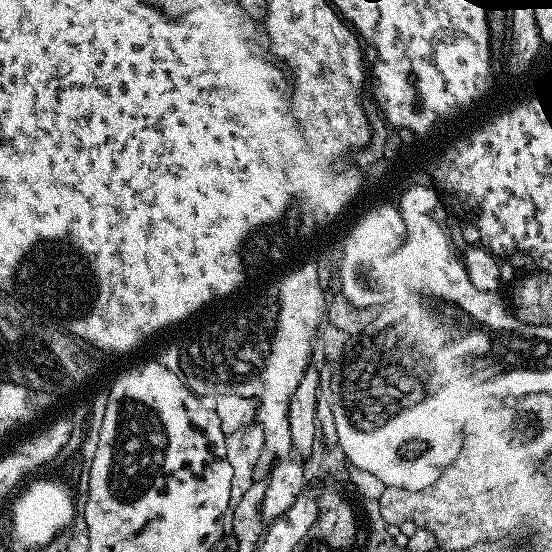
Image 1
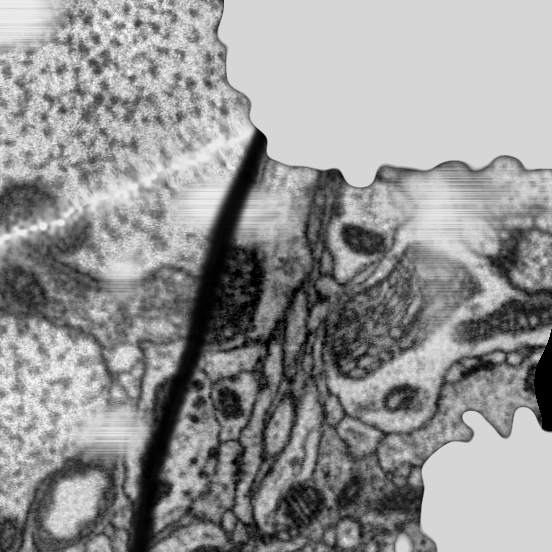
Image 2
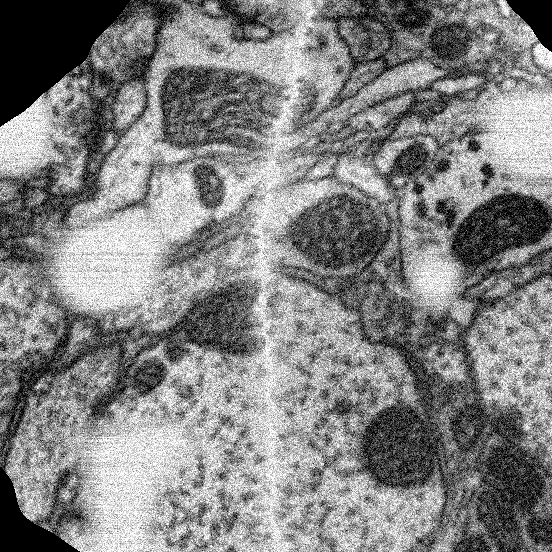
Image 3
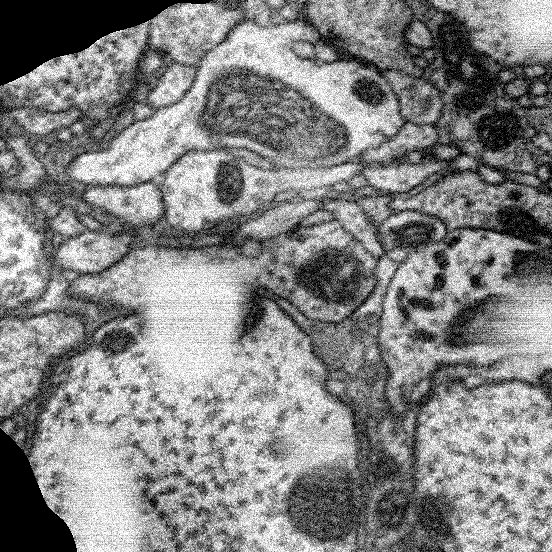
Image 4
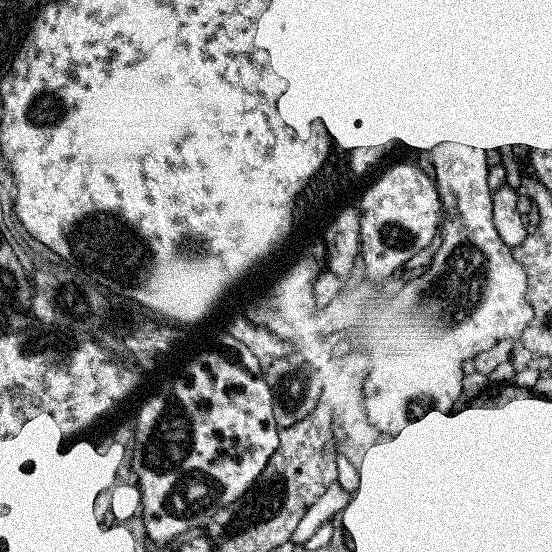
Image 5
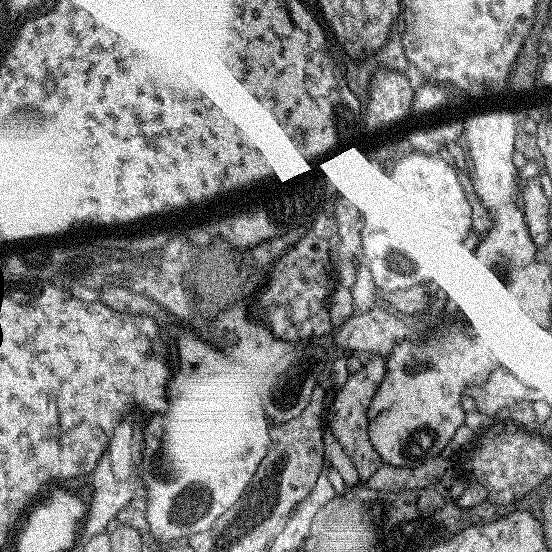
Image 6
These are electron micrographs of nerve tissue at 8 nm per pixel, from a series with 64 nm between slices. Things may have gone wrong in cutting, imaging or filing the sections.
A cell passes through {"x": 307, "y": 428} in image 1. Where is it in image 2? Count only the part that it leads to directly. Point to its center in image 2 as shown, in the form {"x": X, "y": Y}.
{"x": 296, "y": 331}

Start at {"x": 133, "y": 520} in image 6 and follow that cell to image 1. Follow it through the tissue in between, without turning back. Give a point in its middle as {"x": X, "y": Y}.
{"x": 78, "y": 547}

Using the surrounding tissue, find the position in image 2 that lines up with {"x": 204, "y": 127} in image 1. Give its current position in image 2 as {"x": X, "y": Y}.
{"x": 176, "y": 73}

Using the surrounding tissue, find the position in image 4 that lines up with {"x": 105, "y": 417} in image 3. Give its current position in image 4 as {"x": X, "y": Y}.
{"x": 59, "y": 371}

